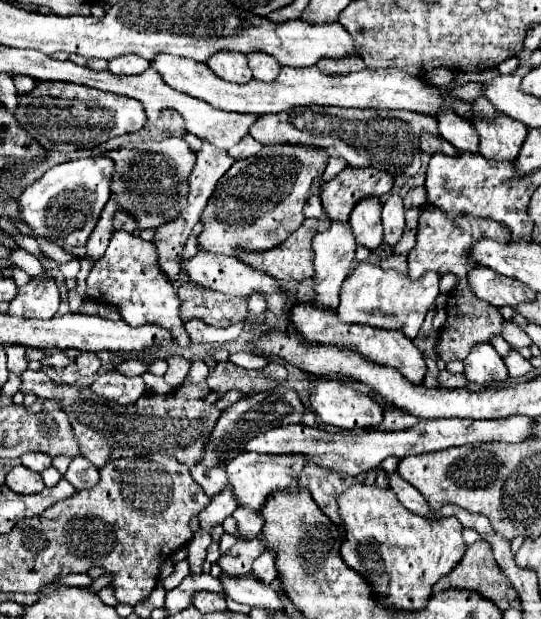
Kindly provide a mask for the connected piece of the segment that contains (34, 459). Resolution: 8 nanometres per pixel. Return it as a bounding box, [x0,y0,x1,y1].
[21,451,51,471]

